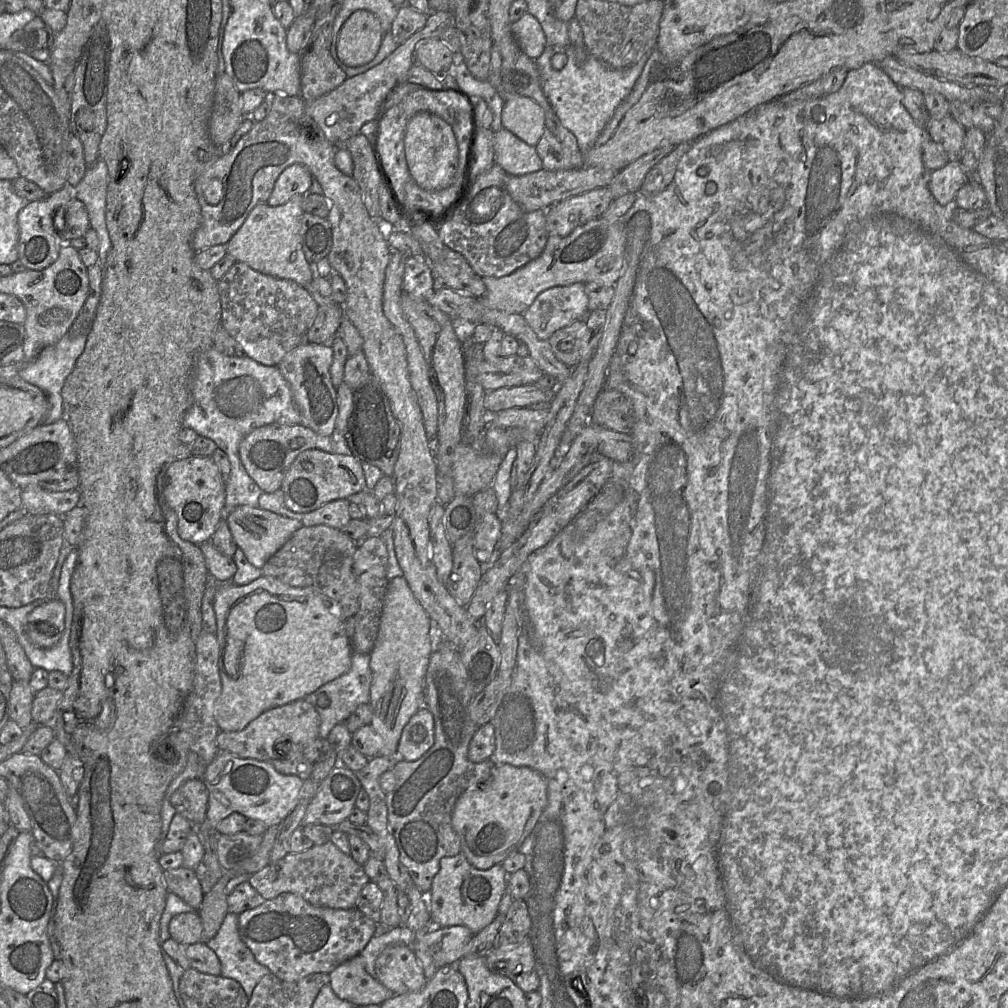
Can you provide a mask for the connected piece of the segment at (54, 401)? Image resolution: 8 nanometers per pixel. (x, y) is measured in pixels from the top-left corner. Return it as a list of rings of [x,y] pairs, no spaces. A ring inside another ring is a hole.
[[[88,332],[76,337],[66,334],[56,344],[44,348],[34,360],[21,367],[20,377],[24,381],[39,387],[48,398],[49,409],[42,424],[51,424],[65,418],[62,388],[85,349],[87,336]]]

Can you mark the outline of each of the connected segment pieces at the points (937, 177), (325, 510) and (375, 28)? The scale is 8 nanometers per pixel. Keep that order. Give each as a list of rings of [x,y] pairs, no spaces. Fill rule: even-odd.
[[[960,161],[949,162],[945,167],[931,172],[929,190],[935,200],[946,205],[953,201],[960,188],[970,181],[970,176]]]
[[[339,499],[305,514],[302,524],[306,527],[326,525],[339,530],[344,529],[351,520],[350,500]]]
[[[357,10],[341,28],[337,43],[338,57],[349,67],[365,65],[375,58],[382,38],[379,19],[368,10]]]

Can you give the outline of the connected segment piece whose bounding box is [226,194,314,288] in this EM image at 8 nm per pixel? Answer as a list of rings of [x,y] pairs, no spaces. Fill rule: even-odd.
[[[295,195],[280,206],[258,204],[249,213],[245,222],[232,236],[227,245],[227,253],[236,261],[275,278],[292,280],[308,288],[314,279],[311,264],[305,258],[300,235],[300,221],[304,213],[304,195]]]

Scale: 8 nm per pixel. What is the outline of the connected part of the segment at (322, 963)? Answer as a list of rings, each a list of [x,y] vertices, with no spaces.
[[[284,893],[238,915],[238,930],[242,941],[252,951],[256,961],[266,966],[278,978],[293,982],[314,973],[331,973],[347,960],[360,955],[374,936],[377,923],[360,910],[334,909],[310,904],[301,896]]]

